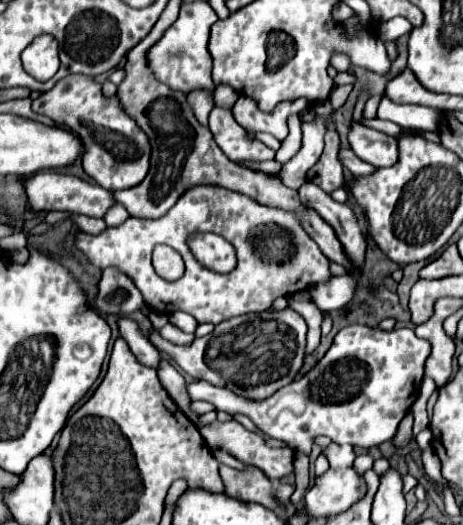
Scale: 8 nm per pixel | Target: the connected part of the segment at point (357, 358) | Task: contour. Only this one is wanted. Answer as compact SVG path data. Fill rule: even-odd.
M351 324L337 332L331 348L309 374L277 390L263 402L239 398L205 380L187 384L187 394L191 402L205 400L217 410L249 416L263 434L285 442L295 452L307 454L317 436L329 436L335 444L371 448L395 436L399 422L419 396L429 354L431 344L417 338L411 328L385 332L381 328Z

